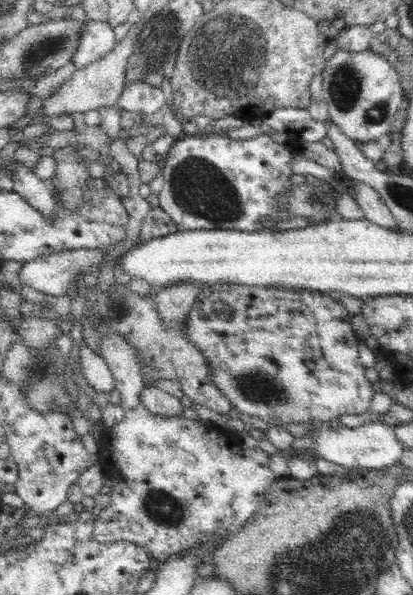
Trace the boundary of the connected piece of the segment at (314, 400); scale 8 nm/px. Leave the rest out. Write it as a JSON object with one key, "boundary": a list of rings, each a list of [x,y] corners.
{"boundary":[[[226,285],[224,290],[218,292],[218,298],[212,296],[212,288],[204,289],[196,304],[187,314],[186,337],[192,345],[204,353],[211,375],[211,383],[218,388],[224,397],[238,412],[249,416],[258,416],[267,423],[298,424],[315,420],[316,426],[337,423],[338,417],[342,414],[364,414],[370,411],[371,401],[375,391],[372,389],[372,382],[364,375],[365,366],[359,359],[361,352],[360,341],[354,330],[351,328],[351,315],[345,307],[332,300],[328,293],[318,291],[297,290],[297,289],[264,289],[245,285]]]}

